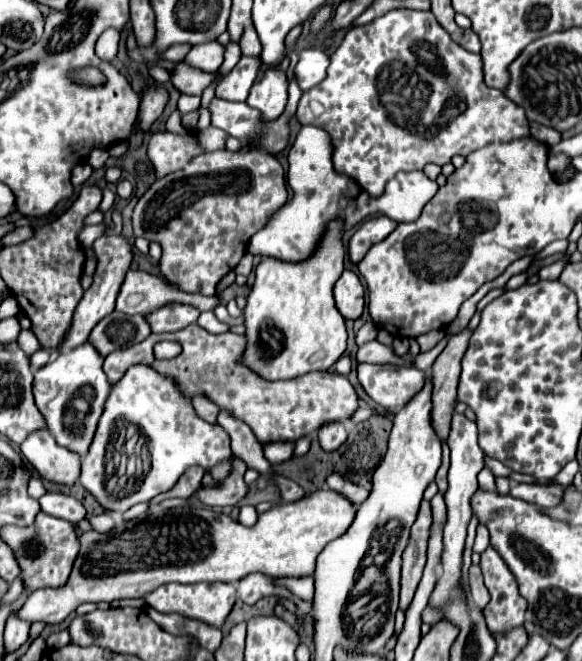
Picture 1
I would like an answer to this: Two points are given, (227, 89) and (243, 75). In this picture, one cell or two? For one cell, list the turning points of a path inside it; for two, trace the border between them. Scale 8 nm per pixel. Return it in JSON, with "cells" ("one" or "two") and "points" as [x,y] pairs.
{"cells":"one","points":[[237,94]]}

